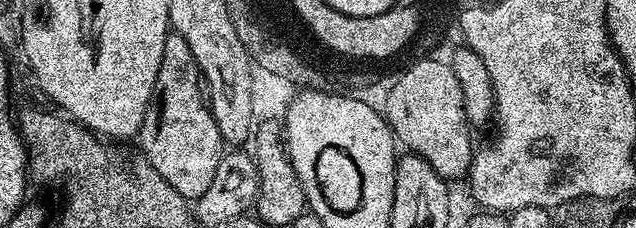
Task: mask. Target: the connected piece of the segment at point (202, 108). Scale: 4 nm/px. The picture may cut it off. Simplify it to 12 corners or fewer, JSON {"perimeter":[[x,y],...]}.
{"perimeter":[[164,39],[138,141],[189,202],[222,141],[190,46]]}

